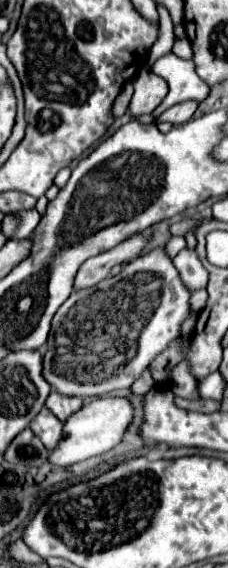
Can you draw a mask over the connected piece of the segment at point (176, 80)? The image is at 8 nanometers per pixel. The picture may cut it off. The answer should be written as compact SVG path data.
M172 51L160 57L154 63L152 71L168 81L170 91L192 91L192 97L198 101L206 99L208 95L208 85L196 75L194 61L180 59Z

